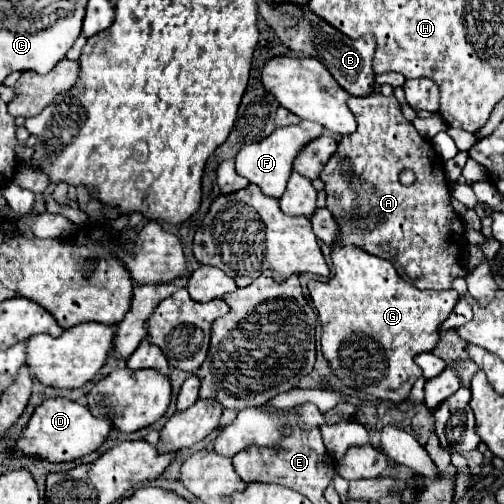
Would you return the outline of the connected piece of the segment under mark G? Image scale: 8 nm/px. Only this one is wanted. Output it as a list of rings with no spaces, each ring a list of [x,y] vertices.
[[[336,246],[332,250],[332,264],[334,276],[330,280],[308,282],[308,292],[322,324],[322,354],[328,360],[330,370],[342,380],[344,386],[356,392],[364,392],[370,398],[380,398],[390,404],[406,402],[412,384],[422,376],[420,366],[414,362],[414,356],[436,348],[440,340],[440,324],[450,316],[454,304],[458,302],[458,292],[418,290],[398,276],[392,262],[372,256],[360,248]]]

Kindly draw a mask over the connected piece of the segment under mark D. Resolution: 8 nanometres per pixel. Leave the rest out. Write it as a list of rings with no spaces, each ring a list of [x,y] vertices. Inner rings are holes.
[[[48,398],[32,414],[30,422],[16,438],[12,452],[16,456],[32,456],[48,462],[72,462],[94,450],[106,440],[112,424],[106,418],[94,418],[84,404],[68,398]]]

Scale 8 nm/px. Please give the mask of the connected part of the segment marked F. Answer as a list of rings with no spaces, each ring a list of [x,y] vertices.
[[[302,120],[298,126],[284,126],[284,128],[276,128],[268,138],[264,138],[262,142],[254,142],[254,144],[248,144],[244,146],[236,158],[234,158],[234,164],[236,164],[236,174],[238,176],[244,176],[248,178],[250,184],[256,184],[266,196],[272,196],[272,198],[280,198],[286,190],[286,182],[292,174],[292,162],[296,158],[296,154],[300,152],[300,148],[312,140],[312,138],[318,138],[320,134],[324,132],[324,128],[316,122],[310,122],[310,120]]]

